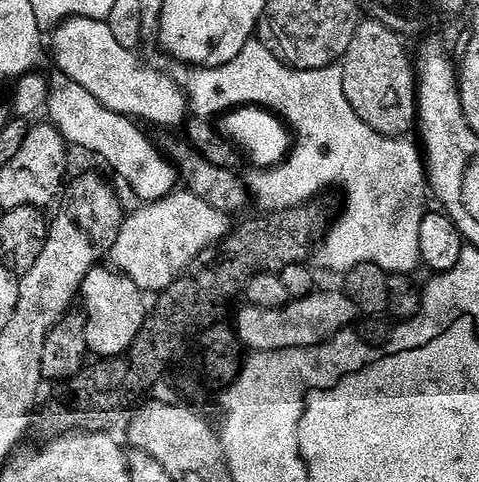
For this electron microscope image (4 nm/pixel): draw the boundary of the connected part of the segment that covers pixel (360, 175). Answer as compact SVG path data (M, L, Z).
M252 41L245 45L245 49L241 49L241 53L237 53L237 57L233 57L233 61L229 61L220 67L197 67L194 65L183 65L178 68L179 72L174 72L173 78L176 83L183 89L183 94L187 97L187 105L190 114L197 119L214 120L216 117L222 116L226 112L234 111L239 107L262 107L266 111L270 111L275 116L284 121L287 127L293 132L293 146L290 154L281 164L266 169L256 170L251 176L246 176L245 183L249 188L250 194L253 196L253 203L256 203L263 213L272 211L284 211L285 209L293 209L301 206L302 203L310 203L316 198L318 191L323 191L326 187L340 187L343 195L347 200L343 203L343 212L339 215L339 220L330 224L329 230L324 234L321 242L317 247L317 259L319 255L319 263L327 271L340 271L346 273L355 268L359 263L375 263L381 269L385 269L389 273L397 275L410 276L411 271L415 271L421 267L422 253L421 242L418 240L421 232L421 223L425 214L423 206L427 203L427 195L429 199L427 173L425 170L425 159L421 154L420 148L415 147L410 142L410 138L390 139L381 133L377 133L373 129L369 129L369 125L365 125L365 121L361 121L361 117L357 117L357 113L353 113L353 105L349 105L349 101L345 97L345 89L343 88L343 69L342 66L332 65L322 67L316 71L297 71L293 67L286 67L277 57L273 57L273 53L269 53L269 49L265 49L265 45L258 41Z

